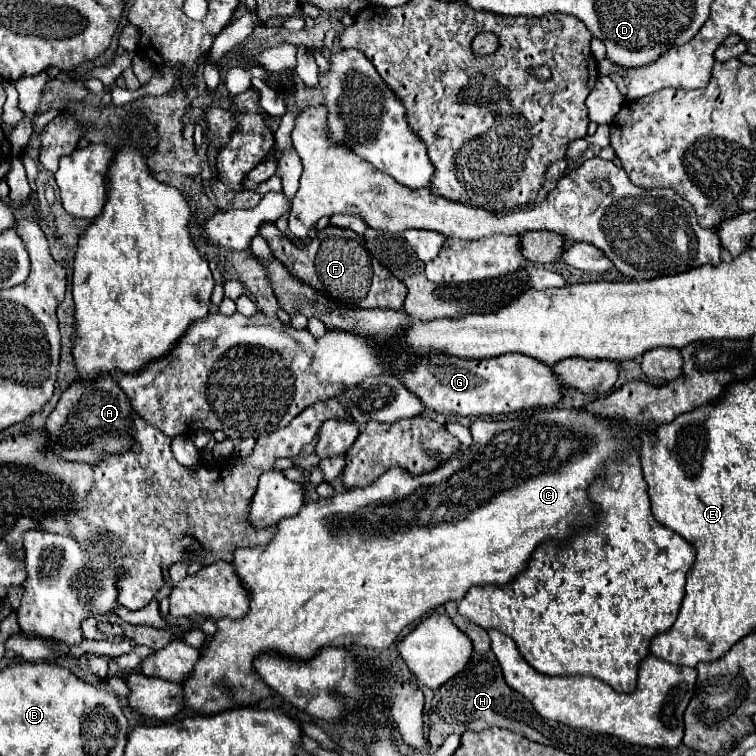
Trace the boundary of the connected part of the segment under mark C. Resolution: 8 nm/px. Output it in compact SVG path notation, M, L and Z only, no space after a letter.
M542 409L536 411L536 415L524 419L506 419L506 421L476 421L470 425L474 443L470 447L460 447L460 451L444 463L444 467L438 467L436 471L424 473L424 475L408 475L404 469L390 469L380 479L376 479L372 485L364 489L350 489L336 493L328 499L316 499L308 501L298 515L282 519L278 523L276 535L270 539L268 545L260 547L248 547L248 549L236 549L234 551L234 571L242 583L242 587L248 591L250 609L242 619L218 619L214 637L202 647L202 655L198 663L194 665L192 675L182 683L184 703L186 709L198 711L202 715L220 713L234 707L246 707L256 705L262 699L270 699L274 691L260 679L260 675L254 669L254 659L262 653L278 653L280 657L292 659L292 661L310 661L320 653L324 647L348 647L358 645L364 649L388 649L400 631L414 621L422 619L426 613L438 609L446 601L460 601L466 591L474 585L506 585L512 577L516 577L520 571L524 571L532 551L544 543L546 539L564 539L572 533L576 525L590 523L594 505L586 497L586 487L596 479L596 475L602 473L602 467L610 459L618 459L622 455L626 445L632 445L640 449L640 433L628 433L624 431L622 423L598 419L594 415L588 415L582 409Z

